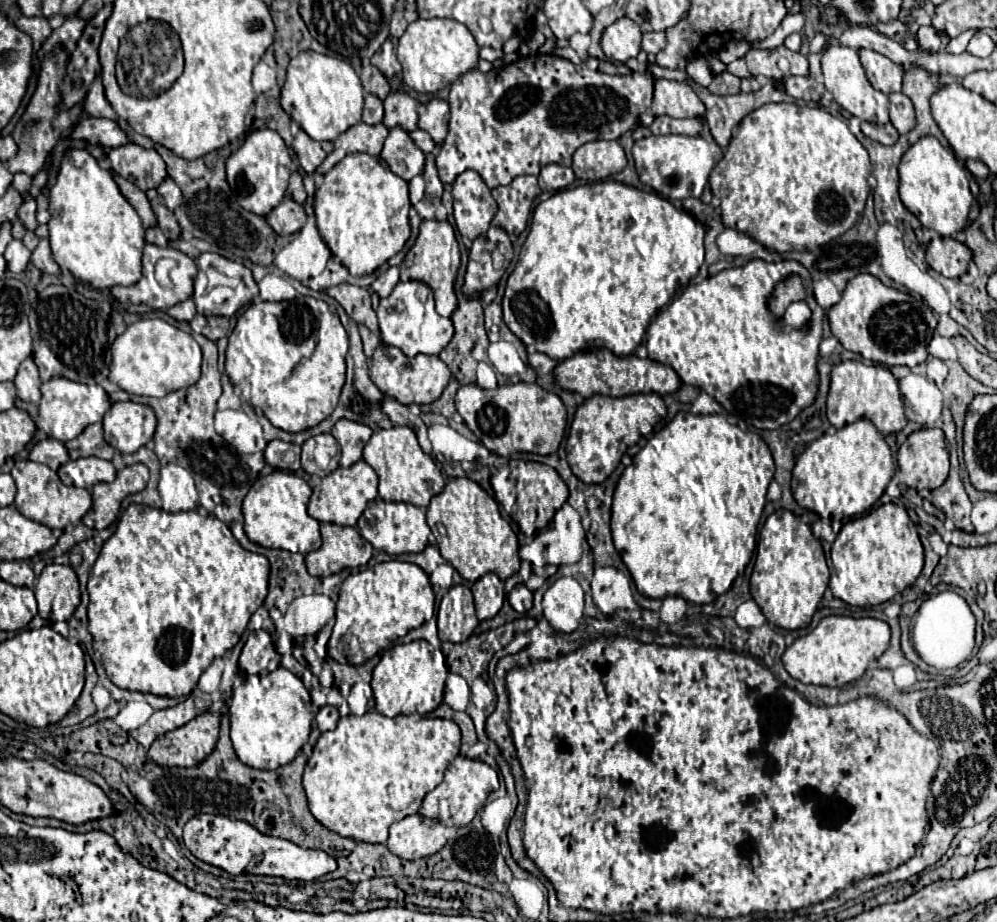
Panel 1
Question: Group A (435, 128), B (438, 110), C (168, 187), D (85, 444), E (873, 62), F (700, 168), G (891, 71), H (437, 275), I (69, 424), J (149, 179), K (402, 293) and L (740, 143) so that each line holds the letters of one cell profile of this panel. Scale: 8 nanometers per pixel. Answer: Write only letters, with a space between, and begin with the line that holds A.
A B
C
D
E G
F
H
I
J
K
L

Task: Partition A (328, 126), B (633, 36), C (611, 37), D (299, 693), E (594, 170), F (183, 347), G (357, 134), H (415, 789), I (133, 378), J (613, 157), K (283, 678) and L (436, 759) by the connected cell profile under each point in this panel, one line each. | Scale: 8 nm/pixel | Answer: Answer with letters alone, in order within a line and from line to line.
A
B C
D K
E J
F I
G
H L

